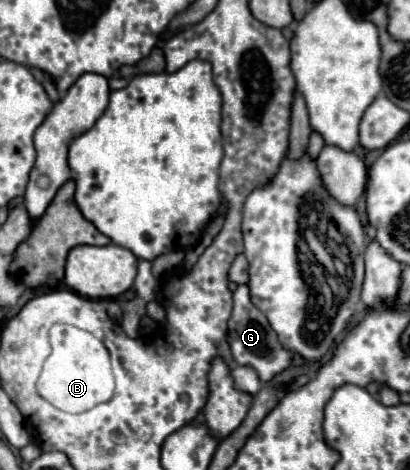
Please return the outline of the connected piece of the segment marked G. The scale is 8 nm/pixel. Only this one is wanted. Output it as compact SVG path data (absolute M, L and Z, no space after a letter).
M238 285L238 289L234 291L234 311L228 321L228 345L230 345L234 361L238 365L254 367L262 383L268 383L276 373L284 371L292 361L292 355L284 351L276 333L268 325L268 319L264 317L264 313L260 313L252 305L250 295L248 295L248 285Z

